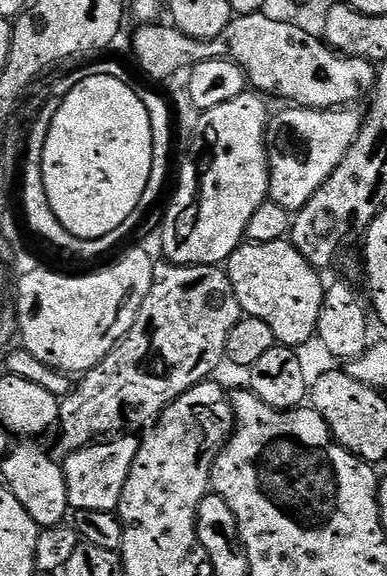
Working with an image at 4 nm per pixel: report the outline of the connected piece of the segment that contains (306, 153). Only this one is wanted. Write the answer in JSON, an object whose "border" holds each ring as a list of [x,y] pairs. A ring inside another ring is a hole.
{"border":[[[286,106],[283,112],[278,112],[269,117],[266,125],[266,154],[270,161],[270,194],[269,203],[276,206],[284,206],[292,214],[296,214],[328,182],[328,178],[340,166],[344,154],[356,142],[356,138],[362,129],[363,113],[354,106],[345,108],[299,108]]]}

